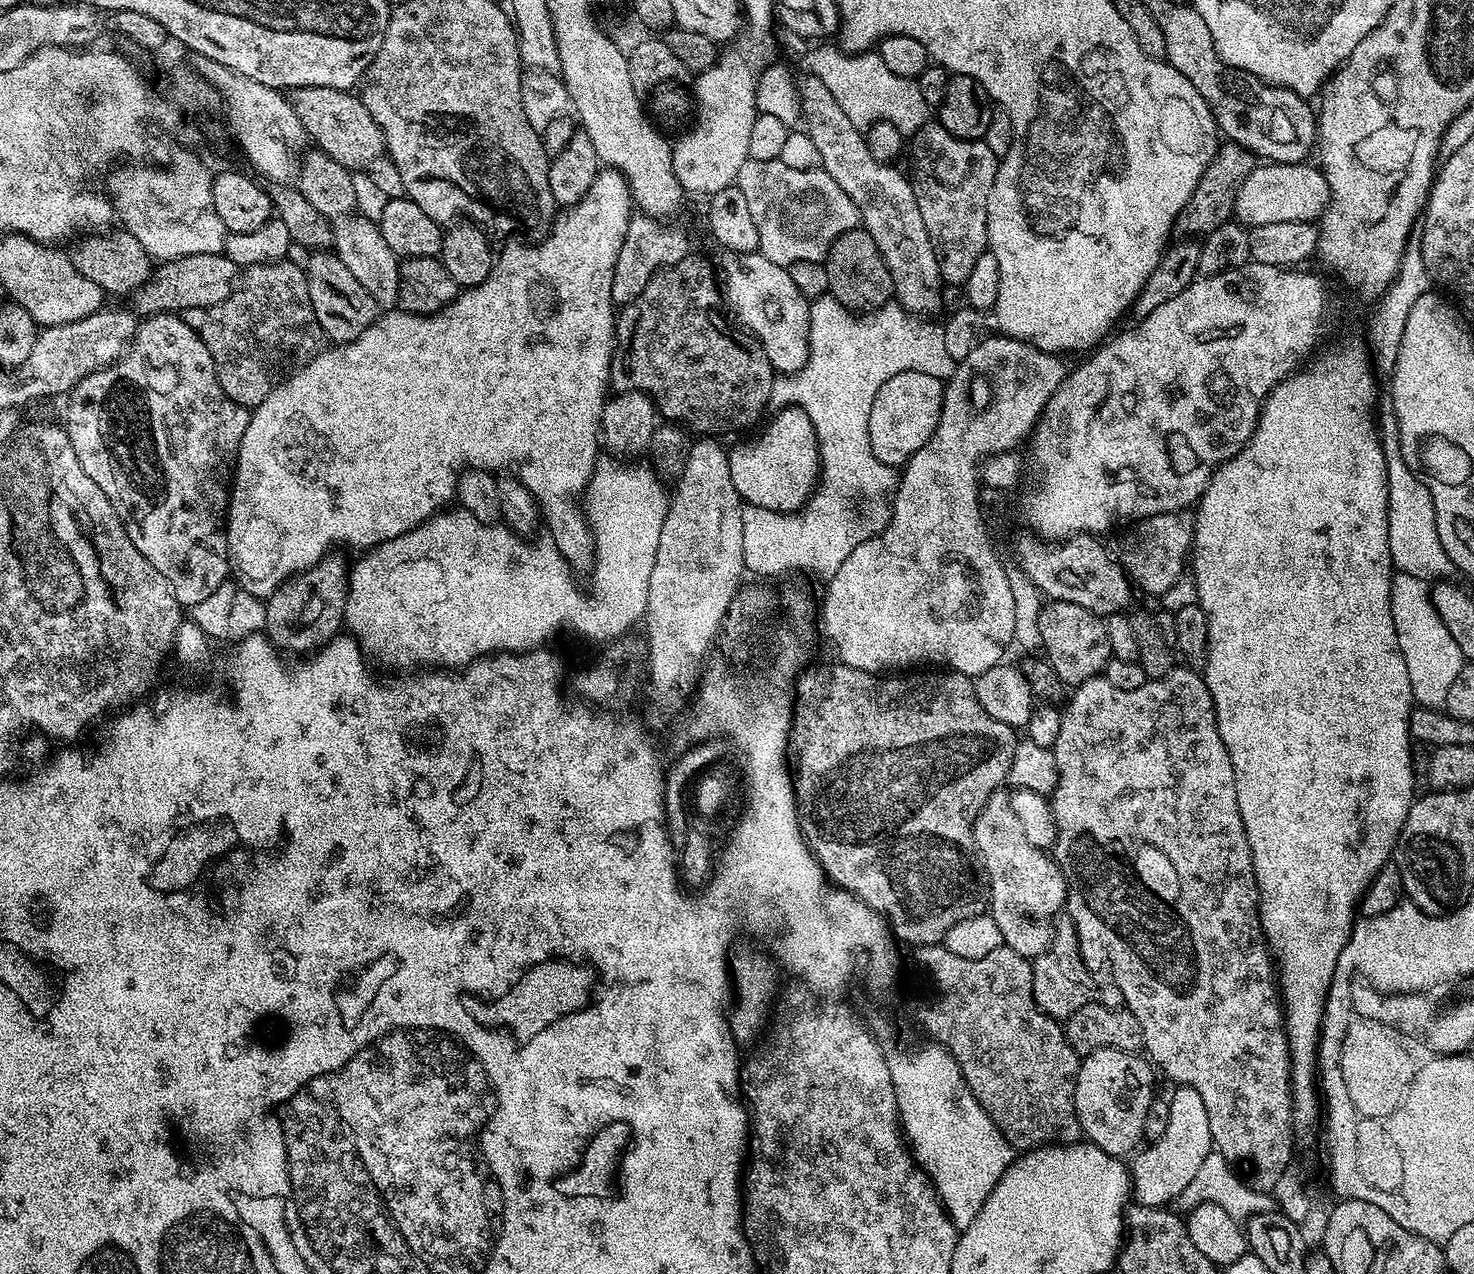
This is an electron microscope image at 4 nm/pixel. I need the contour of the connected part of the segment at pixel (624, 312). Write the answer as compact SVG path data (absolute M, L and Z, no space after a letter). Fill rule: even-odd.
M689 254L677 264L661 268L646 282L646 290L638 298L619 309L615 355L610 366L611 387L616 392L645 392L665 421L683 426L692 434L700 432L696 434L704 438L720 434L716 432L736 432L750 427L763 414L764 407L769 407L774 369L759 340L733 323L725 308L717 269L715 272L702 257ZM620 356L628 356L628 372L624 372L624 360Z

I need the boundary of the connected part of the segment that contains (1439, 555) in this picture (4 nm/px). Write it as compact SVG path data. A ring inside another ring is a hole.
M1384 410L1378 416L1380 445L1383 448L1388 479L1388 541L1390 558L1396 572L1414 574L1429 582L1439 581L1453 571L1450 558L1442 548L1438 538L1438 526L1434 514L1434 502L1430 490L1406 466L1400 456L1400 435L1396 425L1396 416L1390 410Z

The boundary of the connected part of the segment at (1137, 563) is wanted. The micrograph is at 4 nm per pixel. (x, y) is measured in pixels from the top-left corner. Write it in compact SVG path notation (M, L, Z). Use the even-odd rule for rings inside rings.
M1191 511L1167 512L1154 514L1150 518L1139 521L1128 532L1128 541L1124 549L1118 553L1121 568L1128 573L1128 579L1137 589L1149 592L1152 596L1160 596L1168 592L1176 584L1180 575L1185 575L1186 561L1192 551L1192 525L1194 516Z

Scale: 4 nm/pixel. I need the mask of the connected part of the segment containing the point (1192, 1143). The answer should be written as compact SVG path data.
M1179 1085L1168 1098L1170 1110L1169 1124L1165 1133L1158 1141L1149 1143L1144 1152L1140 1153L1130 1164L1132 1177L1132 1193L1135 1203L1152 1207L1165 1207L1179 1199L1180 1194L1192 1181L1194 1175L1213 1150L1210 1120L1202 1096L1193 1087Z

